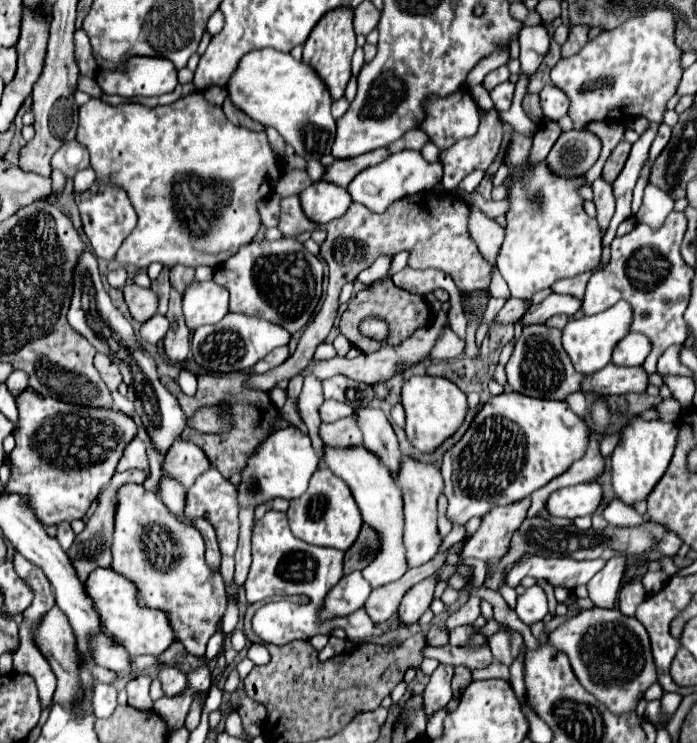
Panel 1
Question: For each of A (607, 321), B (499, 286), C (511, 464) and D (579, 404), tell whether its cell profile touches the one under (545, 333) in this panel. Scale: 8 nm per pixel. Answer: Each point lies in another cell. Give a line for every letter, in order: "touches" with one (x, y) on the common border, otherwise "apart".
A: touches (568, 356)
B: apart
C: touches (535, 397)
D: touches (571, 393)

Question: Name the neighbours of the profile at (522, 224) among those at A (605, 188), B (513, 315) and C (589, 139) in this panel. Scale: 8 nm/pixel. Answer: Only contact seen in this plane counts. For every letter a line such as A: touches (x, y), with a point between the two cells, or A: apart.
A: touches (599, 225)
B: touches (519, 297)
C: touches (560, 174)

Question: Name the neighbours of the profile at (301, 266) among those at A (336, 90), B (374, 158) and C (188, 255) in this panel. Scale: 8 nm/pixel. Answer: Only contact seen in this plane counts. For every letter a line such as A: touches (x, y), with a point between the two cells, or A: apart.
A: apart
B: apart
C: touches (235, 253)

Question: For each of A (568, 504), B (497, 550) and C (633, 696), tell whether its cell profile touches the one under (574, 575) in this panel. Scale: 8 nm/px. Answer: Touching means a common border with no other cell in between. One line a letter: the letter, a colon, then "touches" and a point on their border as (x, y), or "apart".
A: apart
B: apart
C: apart

